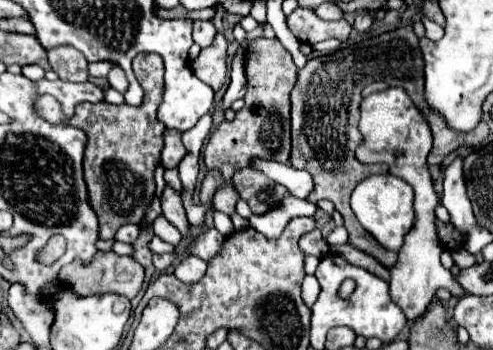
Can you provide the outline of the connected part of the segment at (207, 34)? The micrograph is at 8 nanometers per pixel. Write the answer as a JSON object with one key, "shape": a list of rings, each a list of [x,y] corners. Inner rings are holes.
{"shape":[[[198,20],[193,23],[193,39],[195,39],[195,43],[197,43],[201,49],[209,47],[209,45],[213,43],[215,35],[217,35],[217,29],[215,29],[215,25],[211,23],[211,20]]]}

